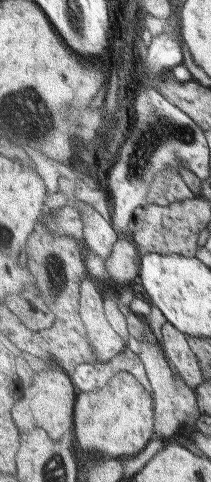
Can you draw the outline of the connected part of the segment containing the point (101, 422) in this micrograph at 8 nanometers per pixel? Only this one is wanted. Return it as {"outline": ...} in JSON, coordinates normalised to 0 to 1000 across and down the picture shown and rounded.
{"outline":[[[569,770],[507,801],[455,811],[374,811],[355,907],[408,942],[573,952],[668,940],[730,907],[730,822],[654,780]]]}

